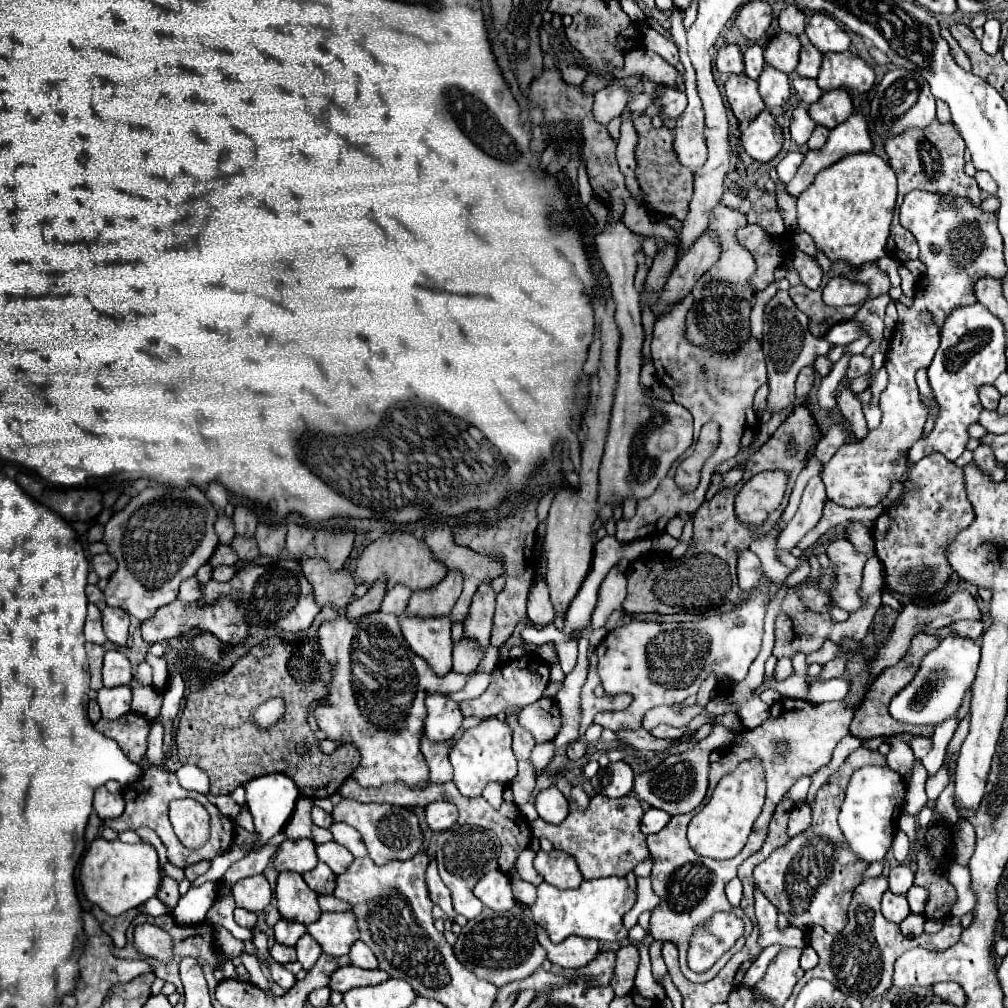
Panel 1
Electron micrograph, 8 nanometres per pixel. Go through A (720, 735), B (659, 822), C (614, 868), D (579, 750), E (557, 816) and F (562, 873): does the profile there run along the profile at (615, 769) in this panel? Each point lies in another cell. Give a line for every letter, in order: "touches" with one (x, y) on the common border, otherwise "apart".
A: touches (633, 784)
B: apart
C: touches (613, 797)
D: apart
E: apart
F: apart

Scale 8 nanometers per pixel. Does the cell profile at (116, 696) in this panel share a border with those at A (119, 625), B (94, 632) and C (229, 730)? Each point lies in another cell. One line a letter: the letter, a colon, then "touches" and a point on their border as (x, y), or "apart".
A: apart
B: apart
C: apart

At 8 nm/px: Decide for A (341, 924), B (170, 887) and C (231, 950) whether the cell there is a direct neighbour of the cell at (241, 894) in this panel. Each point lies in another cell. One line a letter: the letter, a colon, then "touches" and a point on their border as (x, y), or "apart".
A: apart
B: apart
C: apart

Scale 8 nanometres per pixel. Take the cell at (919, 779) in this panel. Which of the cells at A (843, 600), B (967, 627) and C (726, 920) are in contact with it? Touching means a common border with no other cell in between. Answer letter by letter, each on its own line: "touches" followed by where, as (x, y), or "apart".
A: apart
B: apart
C: apart

